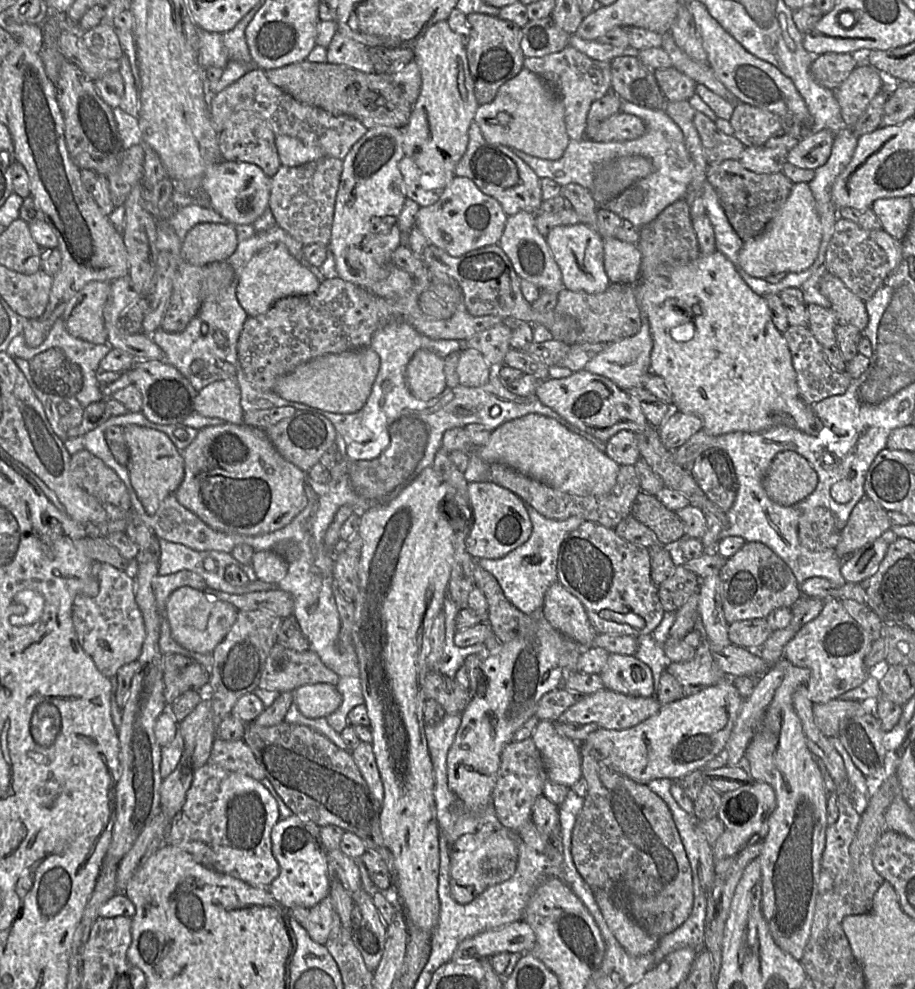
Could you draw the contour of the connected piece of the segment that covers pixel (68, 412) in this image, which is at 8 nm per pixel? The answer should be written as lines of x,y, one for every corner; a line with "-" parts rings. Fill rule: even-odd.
14,358
14,360
26,377
33,393
42,403
46,416
57,436
63,442
78,436
83,416
83,408
78,401
74,397
60,397
43,393
34,383
29,361
22,358

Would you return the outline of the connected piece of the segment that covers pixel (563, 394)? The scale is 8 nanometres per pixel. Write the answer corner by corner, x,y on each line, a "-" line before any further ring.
586,370
574,372
567,378
541,381
535,395
543,405
567,422
604,443
621,430
638,434
651,426
638,401
628,391
619,388
610,379

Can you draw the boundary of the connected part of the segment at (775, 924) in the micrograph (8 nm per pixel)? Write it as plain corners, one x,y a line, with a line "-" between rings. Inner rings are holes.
781,658
779,664
784,668
784,678
778,688
775,690
773,699
769,706
767,707
762,719
760,721
759,727
757,728
756,733
754,734
752,740
750,741
746,751
745,751
745,759
746,759
746,768
752,778
753,781
756,782
764,782
769,784
774,793
776,806
768,819
768,831
765,838
762,840
762,850
760,855
757,857
760,870
761,870
761,908
763,916
768,924
769,931
775,941
775,943
780,947
781,950
791,955
794,959
800,960
803,956
805,946
810,936
811,926
813,922
813,916
815,911
815,905
819,896
818,891
818,883
822,871
821,867
821,858
825,848
825,835
826,828
828,826
827,823
827,799
826,799
826,791
824,787
824,779
821,773
821,770
817,764
817,761
810,749
806,744
806,738
802,730
801,723
794,711
792,704
792,697
794,692
802,685
806,685
809,677
810,670
808,668
797,667
793,665
786,658

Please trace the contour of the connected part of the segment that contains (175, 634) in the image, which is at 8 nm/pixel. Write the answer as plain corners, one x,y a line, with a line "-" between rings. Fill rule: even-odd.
189,586
174,590
166,601
166,618
172,637
185,649
201,654
213,652
236,621
237,613
238,610
232,604

